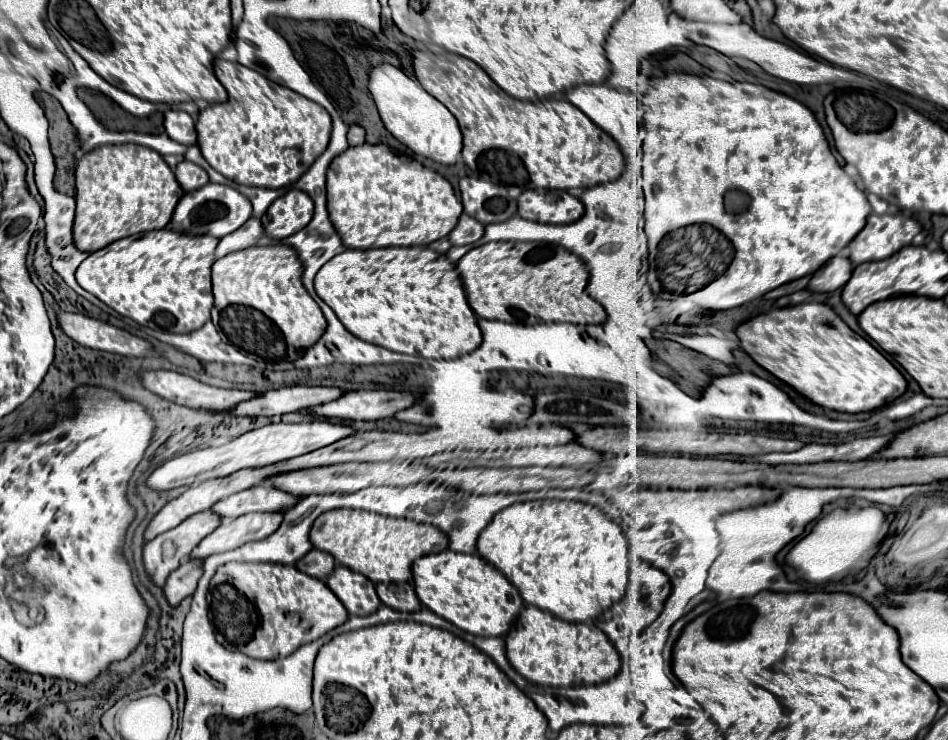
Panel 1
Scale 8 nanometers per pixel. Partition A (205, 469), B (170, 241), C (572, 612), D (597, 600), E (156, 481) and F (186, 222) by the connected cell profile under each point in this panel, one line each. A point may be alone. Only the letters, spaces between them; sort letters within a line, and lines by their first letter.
A E
B
C D
F

